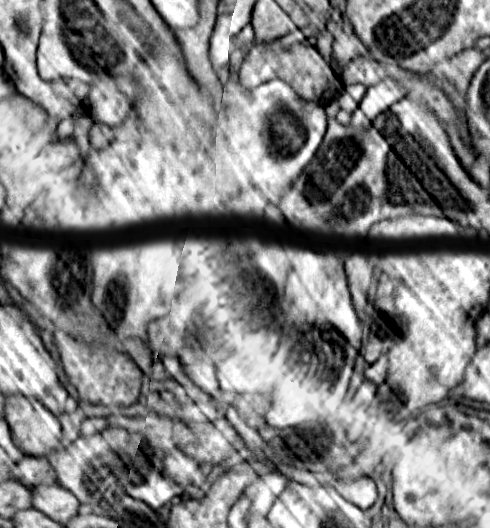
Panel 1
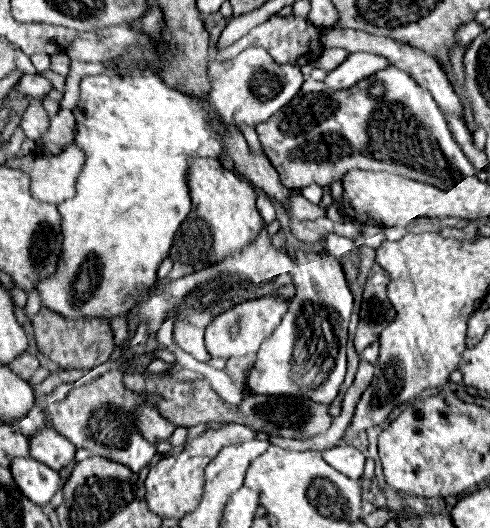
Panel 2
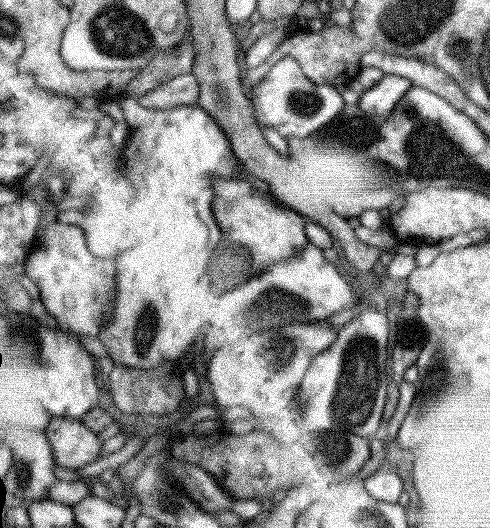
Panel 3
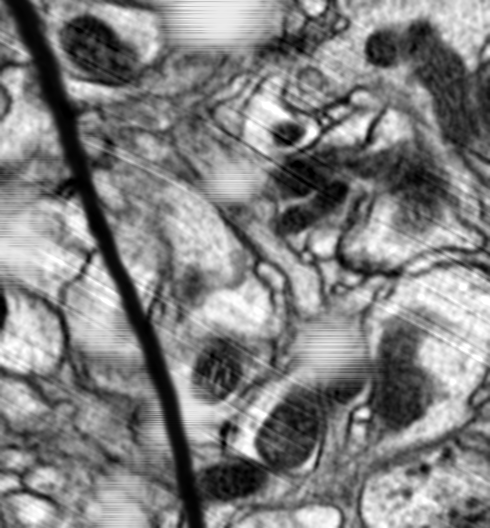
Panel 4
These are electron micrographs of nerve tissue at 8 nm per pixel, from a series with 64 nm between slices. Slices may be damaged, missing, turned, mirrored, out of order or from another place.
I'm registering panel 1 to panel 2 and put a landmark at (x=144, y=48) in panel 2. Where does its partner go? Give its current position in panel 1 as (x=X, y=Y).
(x=161, y=105)

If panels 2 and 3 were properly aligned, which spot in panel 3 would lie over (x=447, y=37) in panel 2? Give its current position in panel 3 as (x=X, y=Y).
(x=465, y=48)

